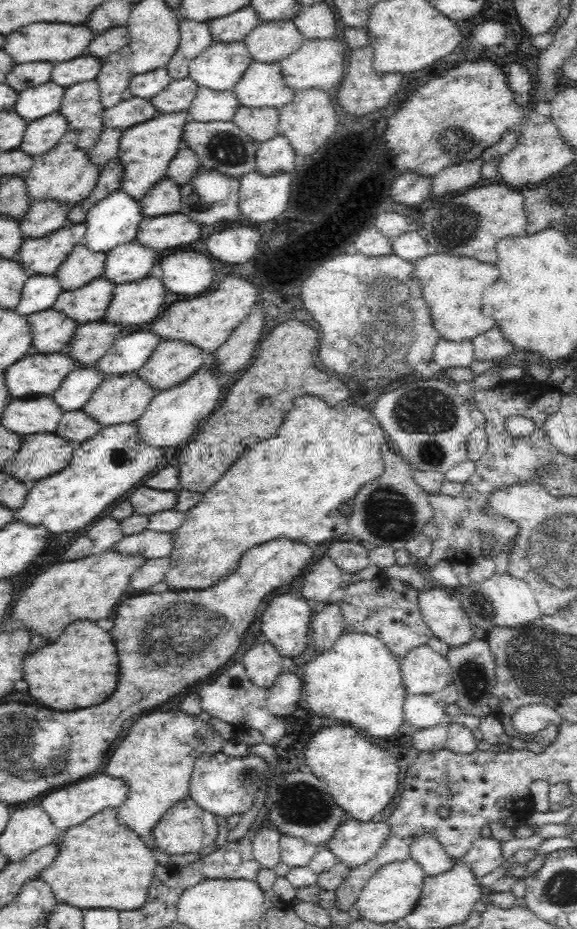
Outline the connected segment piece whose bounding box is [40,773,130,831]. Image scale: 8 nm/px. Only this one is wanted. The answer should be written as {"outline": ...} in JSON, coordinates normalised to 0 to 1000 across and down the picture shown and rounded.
{"outline":[[[175,832],[163,837],[139,840],[135,844],[121,844],[118,848],[90,851],[76,859],[69,868],[87,877],[88,885],[101,895],[118,895],[140,889],[153,881],[177,874],[180,870],[205,871],[222,861],[222,853],[225,853],[225,845],[215,836],[194,836]]]}

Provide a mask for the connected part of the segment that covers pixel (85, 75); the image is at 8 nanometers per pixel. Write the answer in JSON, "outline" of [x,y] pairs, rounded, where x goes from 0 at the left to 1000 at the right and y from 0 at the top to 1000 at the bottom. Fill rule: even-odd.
{"outline":[[[159,58],[94,68],[90,88],[118,95],[121,91],[168,84],[179,64]]]}

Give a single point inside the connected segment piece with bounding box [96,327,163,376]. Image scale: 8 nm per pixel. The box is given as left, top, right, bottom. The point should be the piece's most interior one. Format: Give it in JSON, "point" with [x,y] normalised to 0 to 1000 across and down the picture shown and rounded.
{"point":[224,379]}

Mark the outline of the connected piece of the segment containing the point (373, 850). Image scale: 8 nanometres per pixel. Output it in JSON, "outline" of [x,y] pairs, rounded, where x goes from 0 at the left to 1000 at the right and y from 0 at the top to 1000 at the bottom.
{"outline":[[[603,881],[562,910],[586,922],[588,928],[610,936],[648,924],[678,899],[678,889],[669,884],[648,886]]]}

